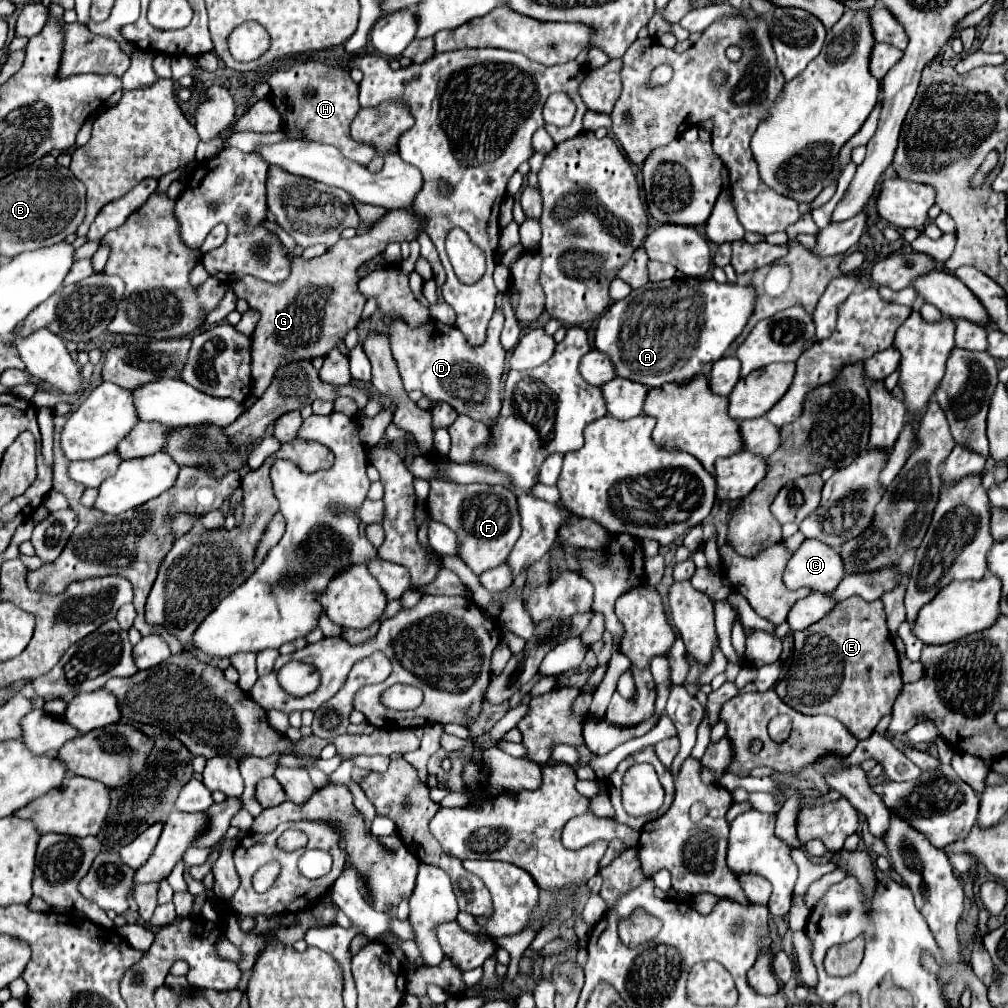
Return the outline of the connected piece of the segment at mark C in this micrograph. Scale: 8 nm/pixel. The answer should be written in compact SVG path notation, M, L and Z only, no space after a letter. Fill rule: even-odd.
M811 538L811 540L805 540L797 552L793 552L791 560L787 562L783 582L785 582L785 586L789 586L789 590L797 590L797 588L807 586L815 592L831 594L839 586L843 576L845 576L845 564L843 564L841 552L827 546L825 542L819 542L819 540Z

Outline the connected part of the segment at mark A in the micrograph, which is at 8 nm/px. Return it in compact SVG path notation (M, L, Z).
M673 278L649 282L633 290L627 298L613 302L611 308L601 316L595 334L595 348L611 356L617 376L621 378L641 382L649 388L663 386L667 382L687 382L697 374L709 374L711 364L717 362L727 352L729 344L743 332L755 304L757 290L751 284L719 284L713 278Z

